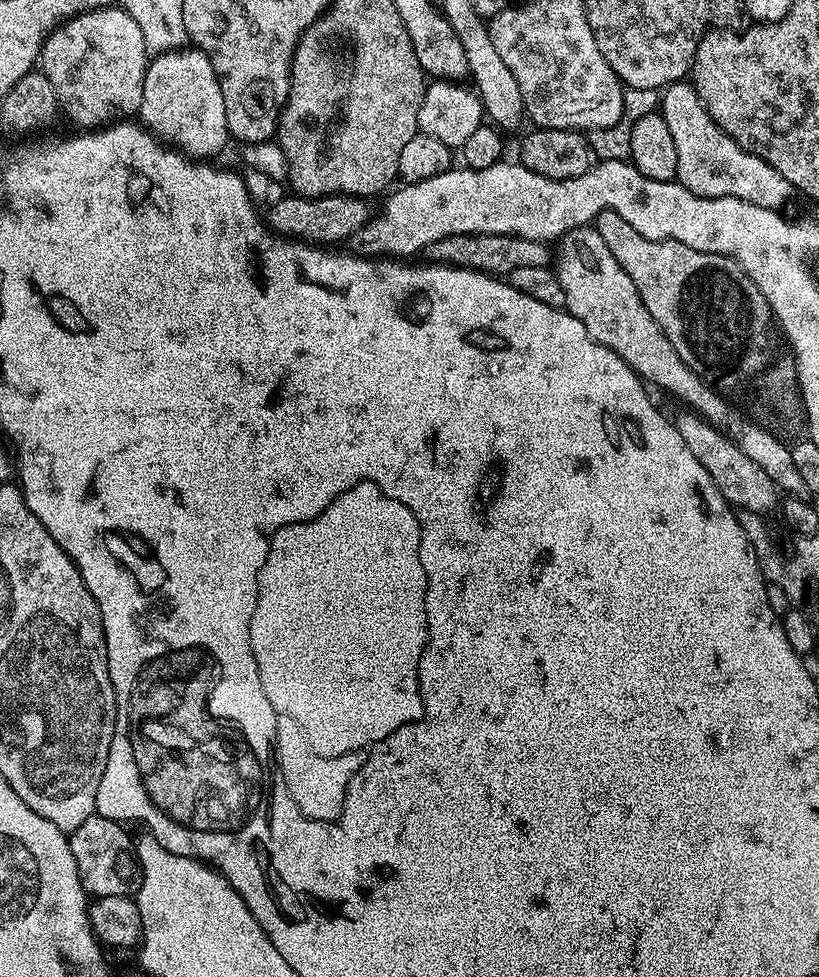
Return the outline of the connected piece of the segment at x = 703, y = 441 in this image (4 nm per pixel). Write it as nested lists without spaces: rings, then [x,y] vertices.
[[[680,410],[680,413],[674,416],[674,423],[678,434],[682,434],[682,442],[686,442],[686,447],[694,453],[694,458],[698,458],[702,466],[706,466],[706,474],[714,478],[714,486],[718,486],[718,490],[733,509],[745,508],[751,512],[768,514],[775,504],[777,507],[778,489],[770,474],[766,474],[762,466],[750,462],[750,458],[746,458],[746,454],[742,454],[742,450],[738,450],[738,446],[730,442],[730,438],[723,436],[718,429],[707,424],[691,410]]]

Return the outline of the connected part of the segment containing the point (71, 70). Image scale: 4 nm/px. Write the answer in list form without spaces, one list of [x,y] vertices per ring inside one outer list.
[[[123,7],[93,8],[64,21],[48,34],[40,48],[39,71],[50,78],[54,86],[59,111],[64,112],[84,130],[95,130],[113,119],[112,111],[121,108],[124,112],[139,113],[142,106],[142,82],[148,69],[150,53],[142,38],[142,30]]]

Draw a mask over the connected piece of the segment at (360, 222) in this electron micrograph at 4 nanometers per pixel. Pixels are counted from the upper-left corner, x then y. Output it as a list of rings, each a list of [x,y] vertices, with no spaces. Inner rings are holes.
[[[287,194],[269,212],[266,220],[275,231],[301,242],[317,246],[336,246],[339,240],[359,237],[360,231],[373,219],[374,211],[362,196],[297,196]]]

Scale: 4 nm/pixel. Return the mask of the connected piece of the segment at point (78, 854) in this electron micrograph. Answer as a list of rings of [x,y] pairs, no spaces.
[[[93,814],[68,836],[68,845],[74,854],[74,866],[78,868],[78,878],[89,897],[133,895],[138,884],[140,866],[136,862],[133,837],[128,837],[124,828],[127,827],[121,821]]]

